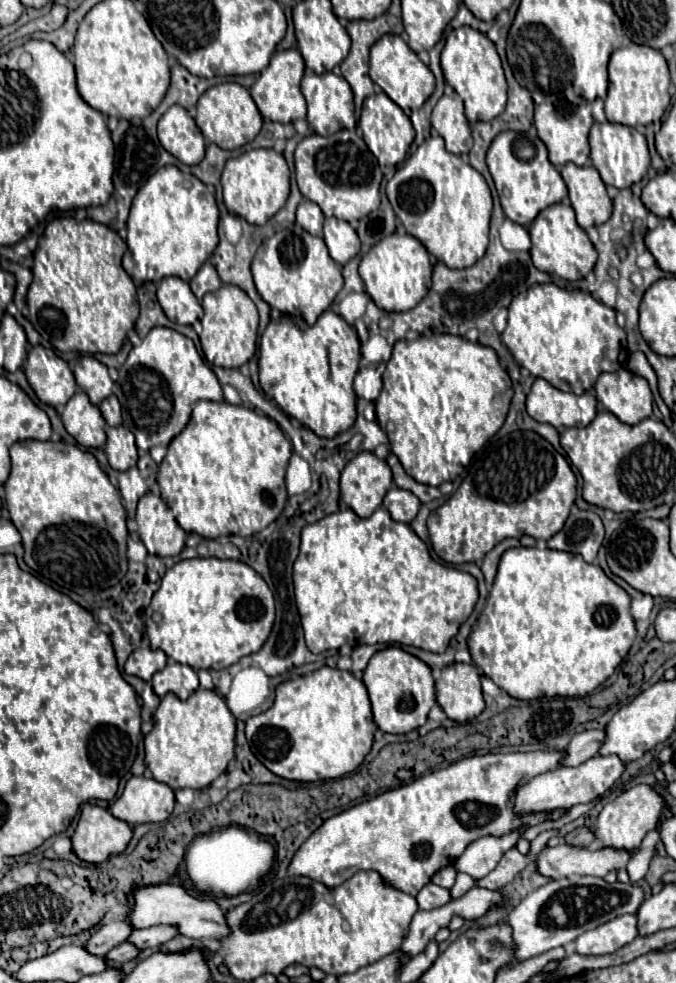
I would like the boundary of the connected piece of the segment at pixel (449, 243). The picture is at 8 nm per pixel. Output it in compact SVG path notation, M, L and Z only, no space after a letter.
M441 136L427 138L415 154L411 154L405 164L395 172L395 176L387 182L387 198L397 214L397 218L403 222L405 230L421 240L421 244L427 248L431 256L435 256L445 266L457 270L457 268L469 268L481 256L487 252L489 246L489 220L493 212L491 192L485 182L485 178L471 168L467 162L463 162L459 156L445 150L445 142Z

